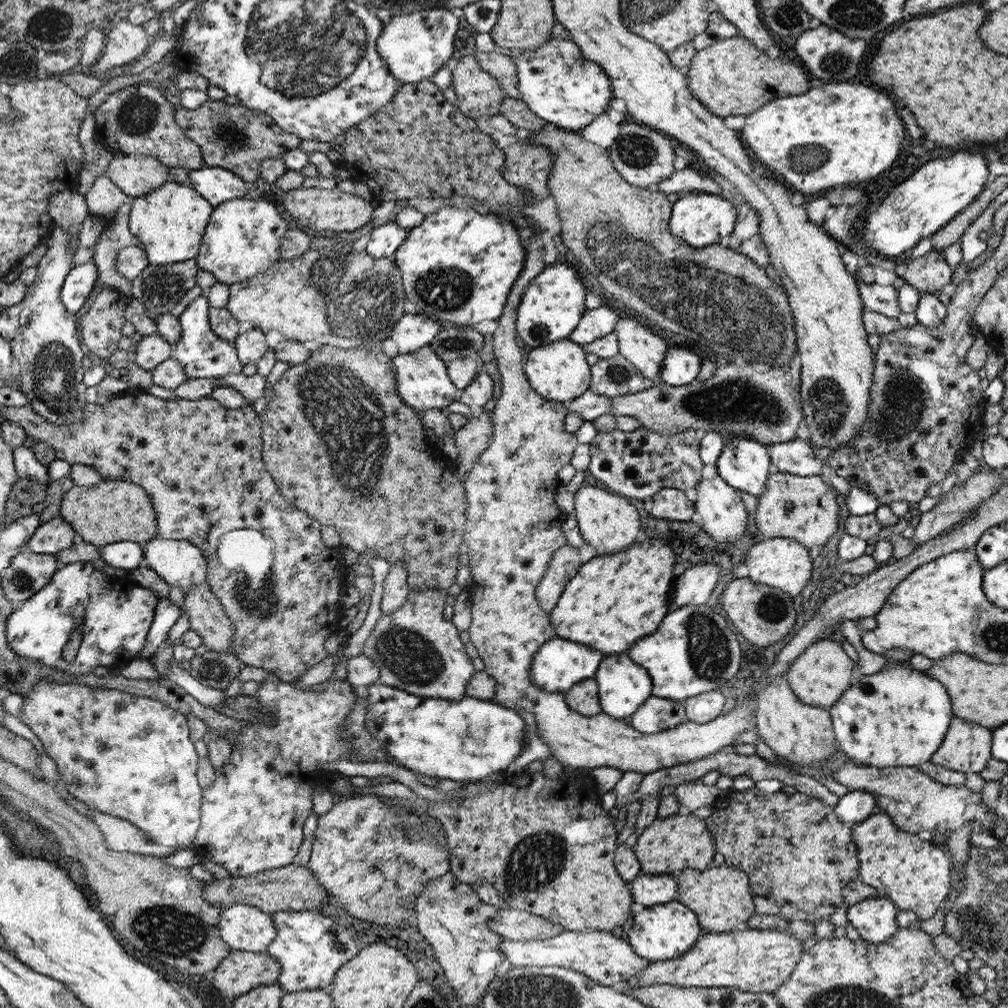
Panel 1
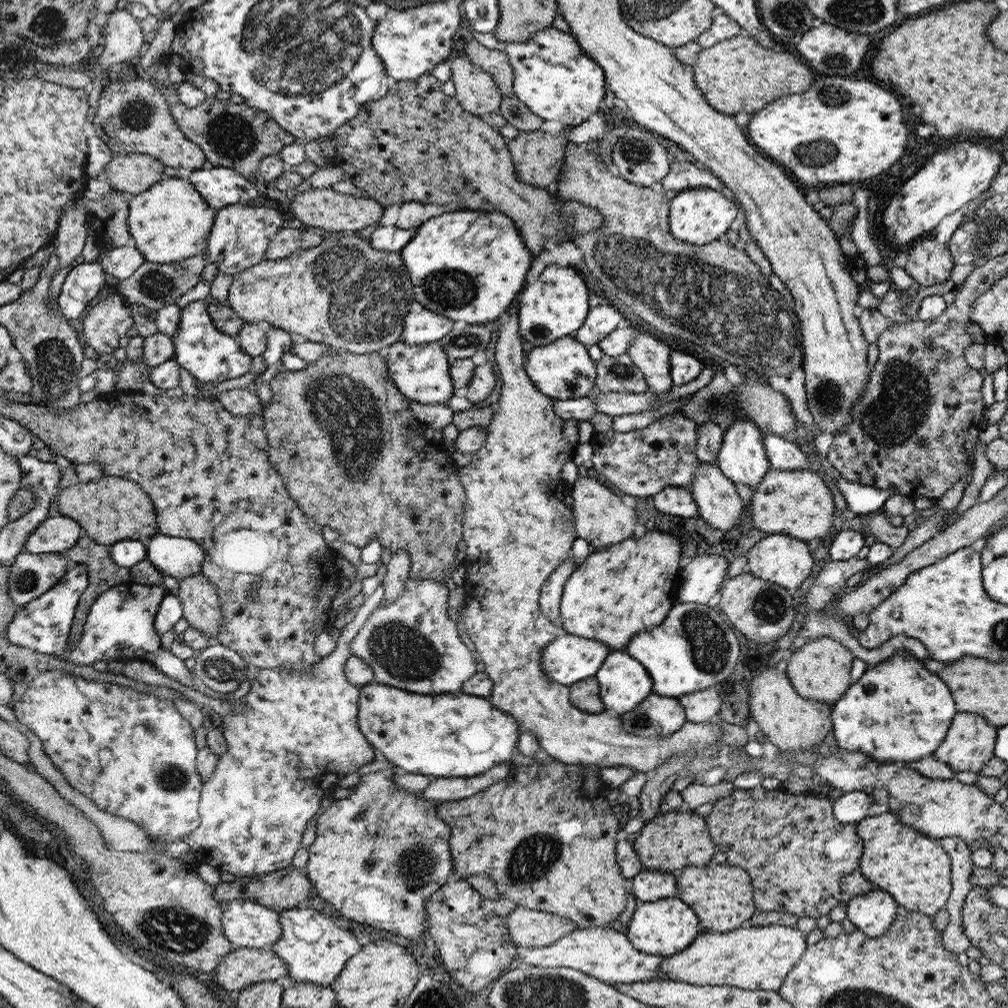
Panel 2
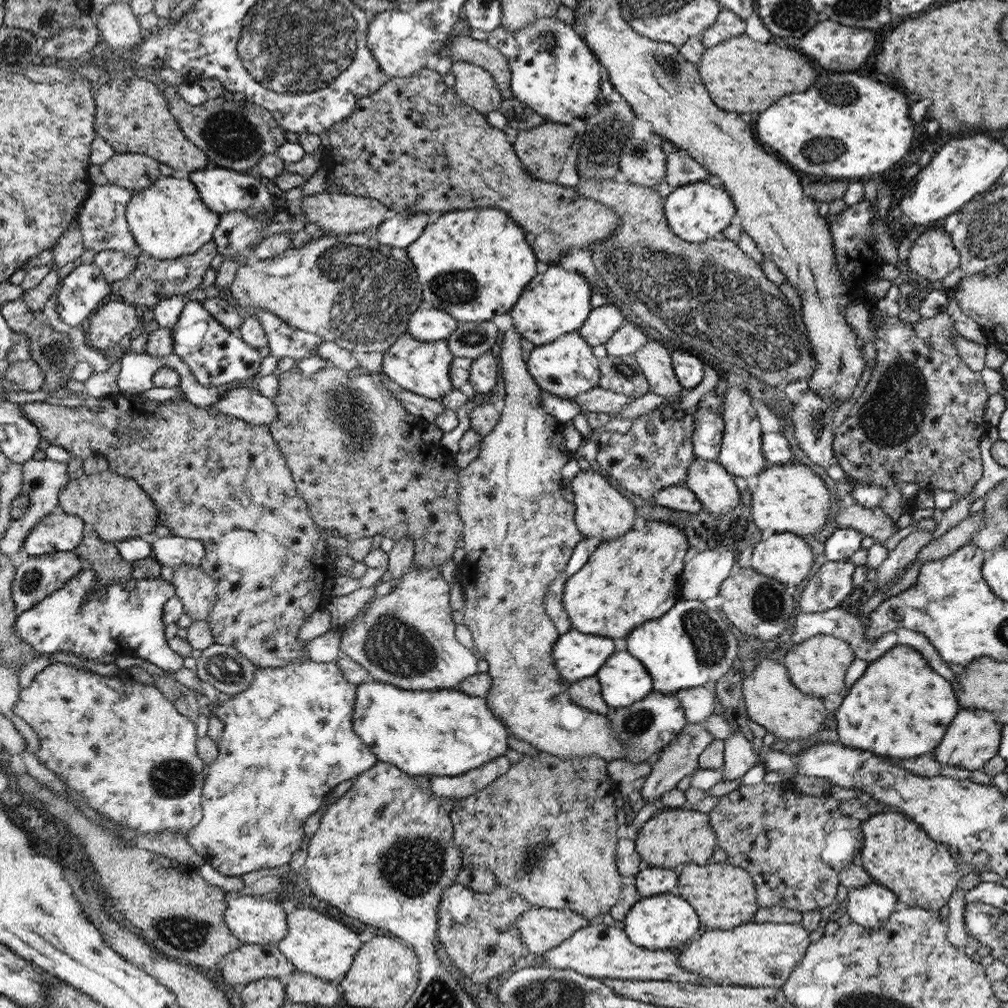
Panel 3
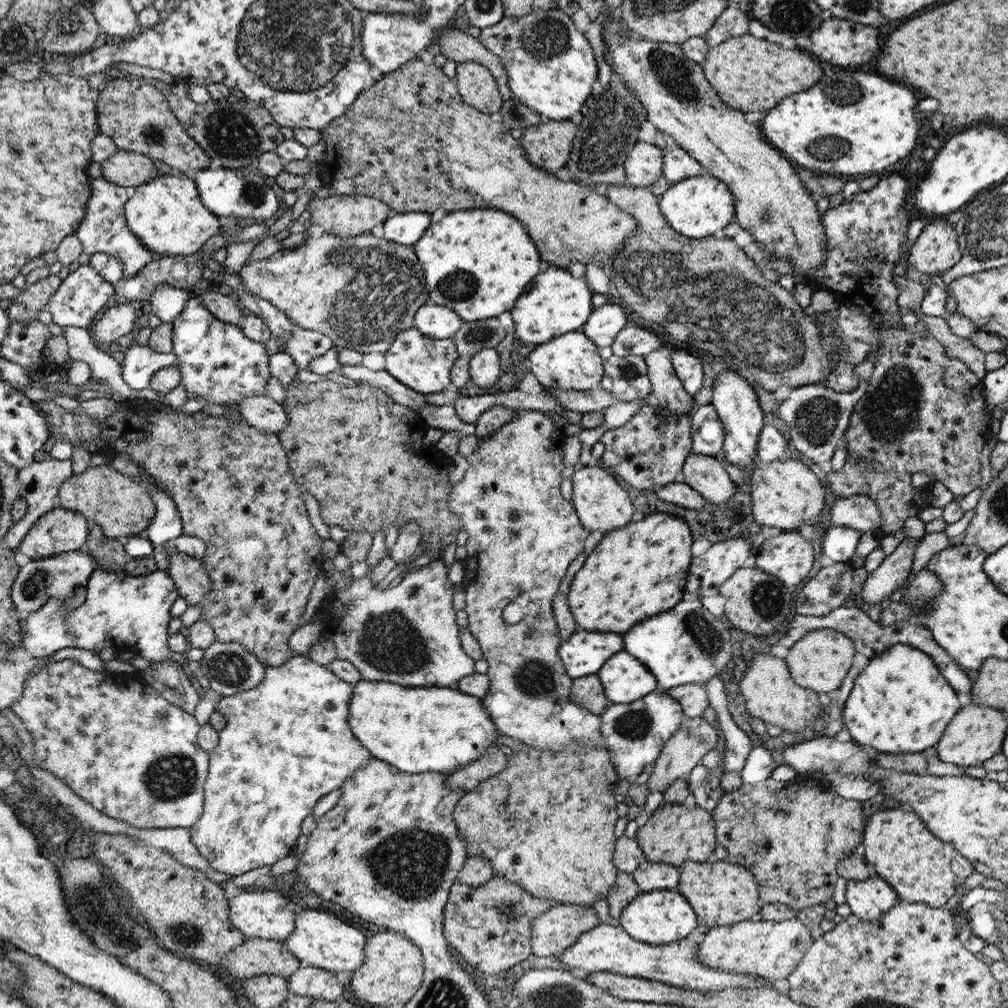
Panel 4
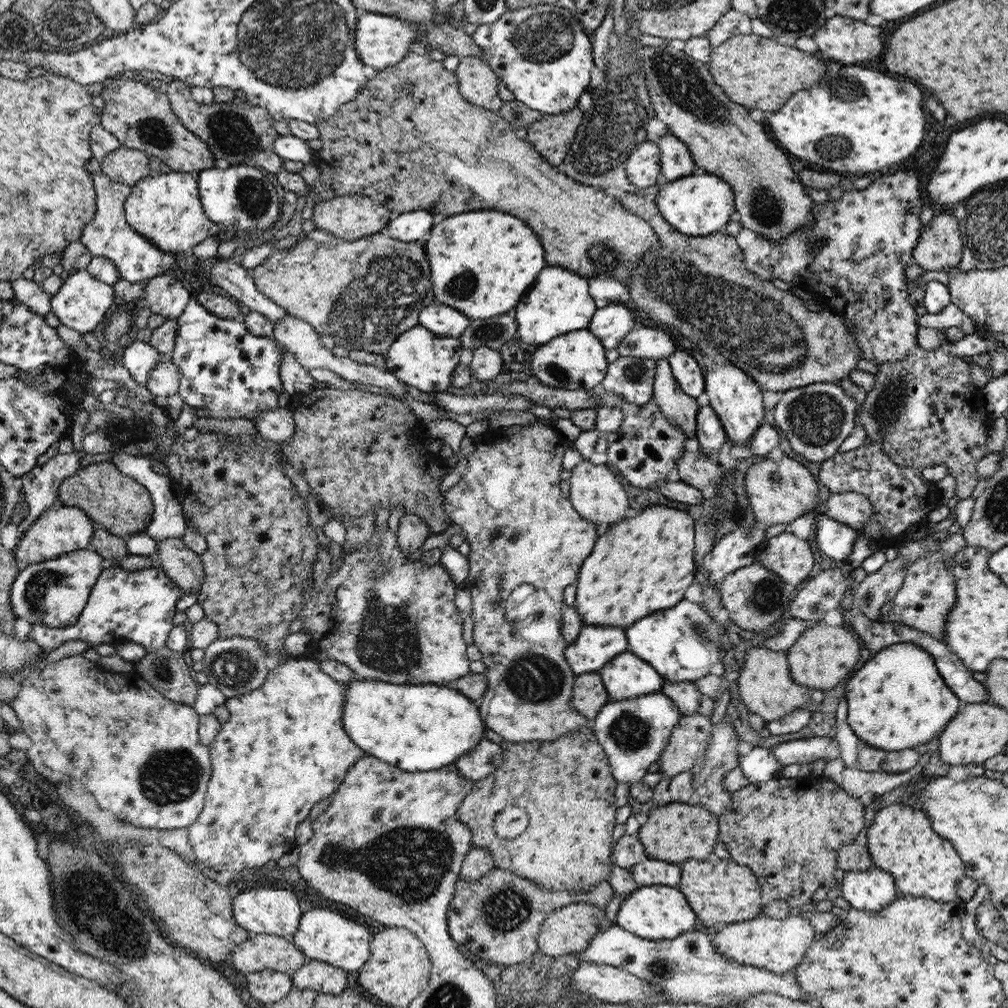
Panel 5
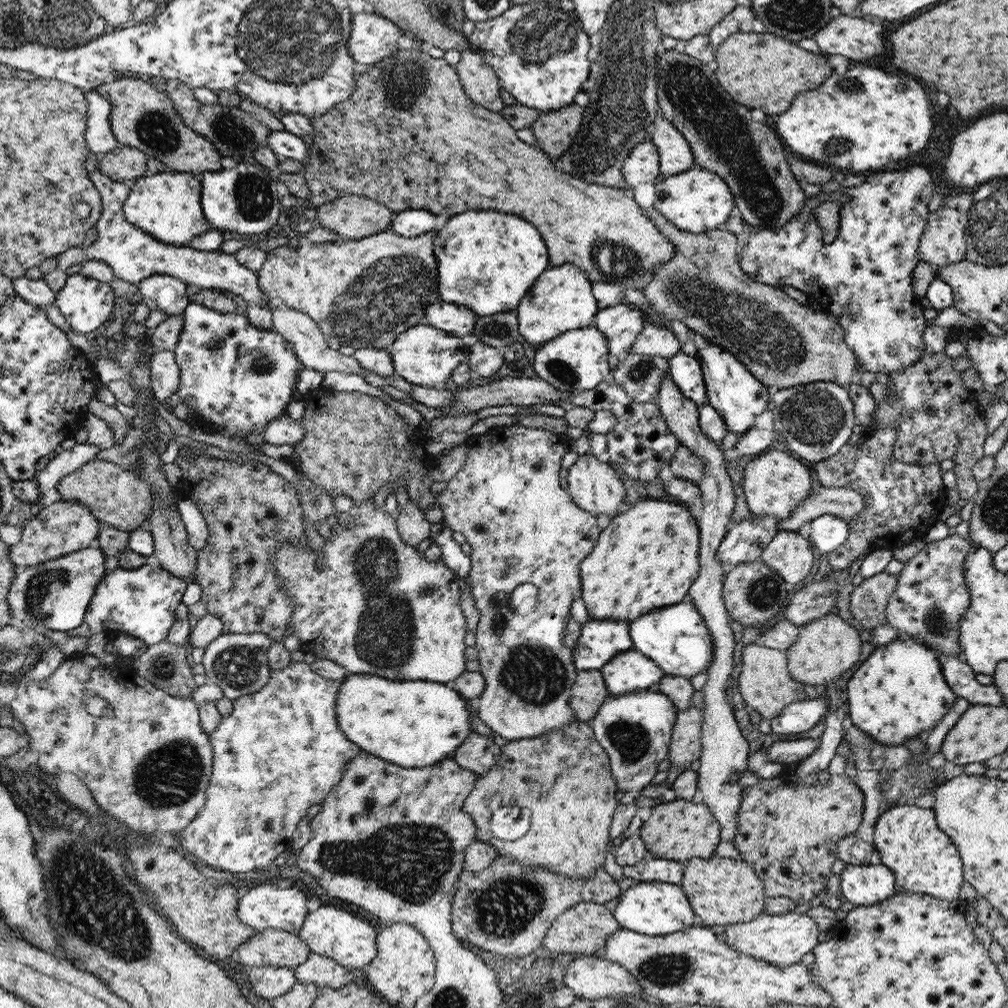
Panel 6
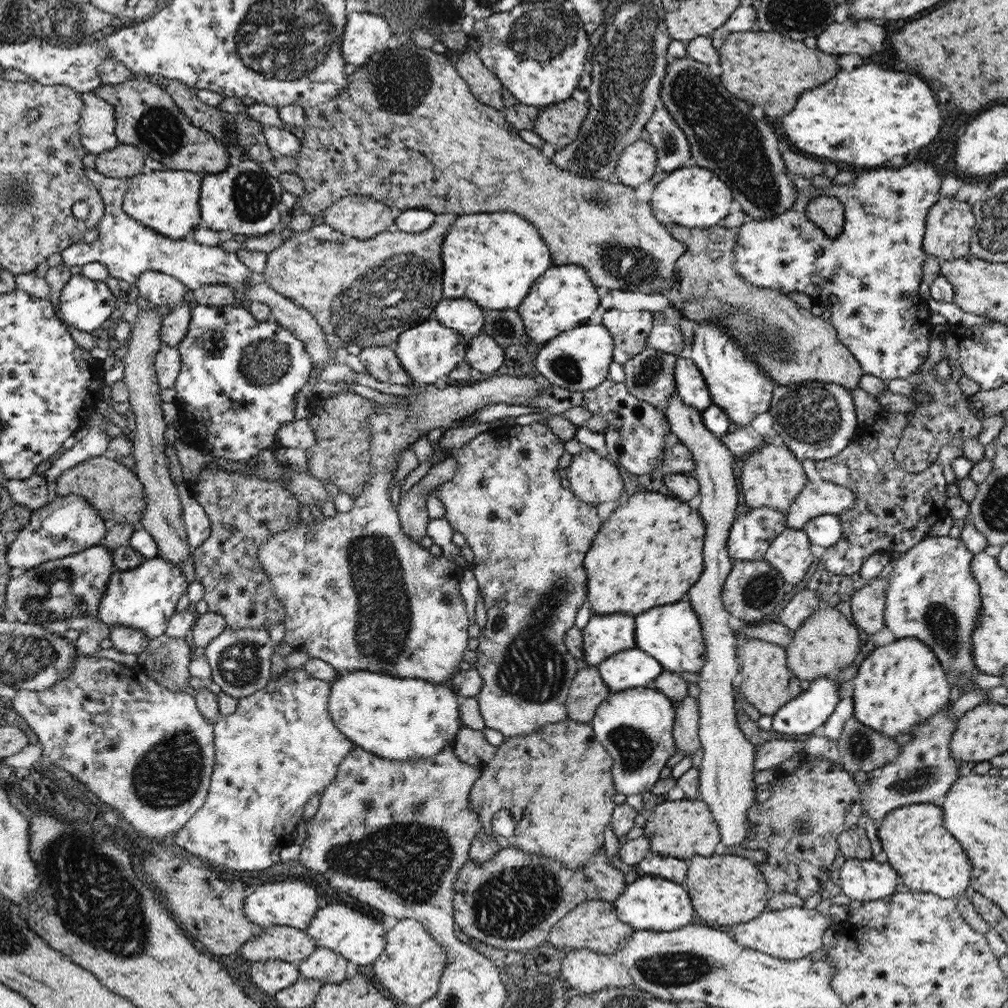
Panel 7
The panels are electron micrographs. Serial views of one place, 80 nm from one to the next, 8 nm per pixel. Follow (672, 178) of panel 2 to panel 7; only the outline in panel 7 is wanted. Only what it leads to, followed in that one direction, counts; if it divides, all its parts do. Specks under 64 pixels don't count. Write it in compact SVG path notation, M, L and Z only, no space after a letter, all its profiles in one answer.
M662 102L657 105L653 118L646 123L650 144L657 149L661 169L668 174L683 168L692 158L692 150L685 131L680 127L669 109Z

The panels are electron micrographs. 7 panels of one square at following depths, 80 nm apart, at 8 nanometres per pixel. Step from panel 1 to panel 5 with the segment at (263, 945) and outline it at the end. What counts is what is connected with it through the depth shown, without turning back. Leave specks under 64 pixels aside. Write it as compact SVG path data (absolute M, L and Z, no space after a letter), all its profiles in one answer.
M268 884L265 887L241 891L233 898L233 913L242 928L253 934L273 934L274 936L293 936L300 928L302 910L294 896L294 891L274 889Z

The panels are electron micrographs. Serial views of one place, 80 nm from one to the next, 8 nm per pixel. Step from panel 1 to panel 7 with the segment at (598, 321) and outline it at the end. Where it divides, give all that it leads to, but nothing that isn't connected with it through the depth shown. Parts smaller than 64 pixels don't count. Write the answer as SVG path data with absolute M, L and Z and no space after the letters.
M610 309L602 316L602 325L613 335L613 360L623 366L647 346L647 336L656 324L652 312Z

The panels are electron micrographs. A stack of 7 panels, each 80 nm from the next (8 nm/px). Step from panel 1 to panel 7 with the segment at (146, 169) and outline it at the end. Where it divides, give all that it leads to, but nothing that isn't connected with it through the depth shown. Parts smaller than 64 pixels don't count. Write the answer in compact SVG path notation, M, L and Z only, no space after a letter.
M119 144L117 148L101 153L96 158L96 171L99 174L124 178L140 175L144 168L144 154L130 144Z

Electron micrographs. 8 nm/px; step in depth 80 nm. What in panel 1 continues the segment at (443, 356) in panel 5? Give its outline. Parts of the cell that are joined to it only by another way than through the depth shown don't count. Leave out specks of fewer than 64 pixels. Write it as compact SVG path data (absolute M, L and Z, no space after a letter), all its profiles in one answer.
M430 344L419 348L416 352L398 354L392 360L397 373L397 392L414 411L446 409L446 406L450 406L456 400L455 384L450 382L451 377L449 372L446 372L446 362L437 356Z

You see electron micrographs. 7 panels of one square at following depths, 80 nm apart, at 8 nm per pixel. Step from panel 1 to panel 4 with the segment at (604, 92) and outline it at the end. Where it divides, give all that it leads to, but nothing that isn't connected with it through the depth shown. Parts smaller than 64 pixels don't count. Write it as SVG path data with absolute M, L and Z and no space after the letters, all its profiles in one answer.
M553 8L552 10L535 10L521 18L506 16L498 24L481 29L478 40L501 60L501 65L507 70L508 84L513 96L522 104L535 110L545 119L568 120L576 112L580 112L584 100L592 94L592 84L598 76L598 66L594 52L588 40L574 28L570 16L564 11Z

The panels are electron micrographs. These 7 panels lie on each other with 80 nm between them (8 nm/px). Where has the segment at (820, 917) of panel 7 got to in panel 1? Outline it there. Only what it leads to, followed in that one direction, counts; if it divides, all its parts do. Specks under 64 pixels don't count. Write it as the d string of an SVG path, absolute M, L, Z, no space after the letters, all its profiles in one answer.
M736 929L702 936L684 955L664 961L652 961L642 974L626 979L629 988L655 984L674 984L686 988L738 988L742 992L773 994L801 962L804 942L787 931Z

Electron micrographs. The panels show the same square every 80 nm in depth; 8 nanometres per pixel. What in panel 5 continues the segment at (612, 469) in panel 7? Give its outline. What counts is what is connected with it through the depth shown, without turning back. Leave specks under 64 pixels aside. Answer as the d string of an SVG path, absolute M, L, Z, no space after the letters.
M583 460L571 470L570 477L570 500L586 520L592 520L594 524L616 524L622 518L627 518L628 494L624 486L618 482L618 478L608 470L607 464L593 464L589 460Z

